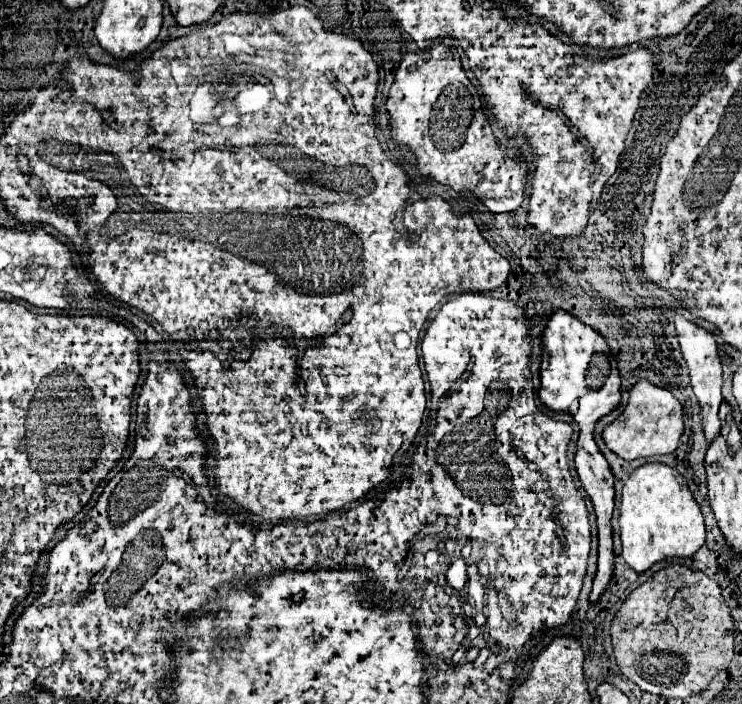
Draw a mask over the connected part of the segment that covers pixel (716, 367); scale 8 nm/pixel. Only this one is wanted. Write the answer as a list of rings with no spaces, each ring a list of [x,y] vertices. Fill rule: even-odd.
[[[674,314],[674,324],[676,324],[676,332],[678,332],[678,340],[680,340],[680,350],[682,356],[688,364],[690,370],[690,384],[694,388],[694,394],[700,402],[700,418],[702,418],[702,426],[706,432],[708,442],[720,432],[720,420],[718,420],[718,406],[722,402],[722,364],[720,364],[720,356],[718,356],[718,346],[716,346],[716,334],[708,332],[700,326],[696,326],[694,322],[686,320],[682,314]]]

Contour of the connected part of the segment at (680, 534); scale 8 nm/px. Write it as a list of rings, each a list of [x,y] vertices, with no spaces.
[[[660,462],[642,464],[626,480],[620,500],[620,532],[622,558],[636,572],[644,572],[664,558],[692,556],[706,540],[704,516],[688,482],[678,470]]]

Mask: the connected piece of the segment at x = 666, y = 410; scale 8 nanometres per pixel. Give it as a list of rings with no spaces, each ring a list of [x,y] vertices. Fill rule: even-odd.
[[[640,380],[630,388],[630,404],[624,410],[624,416],[604,428],[602,440],[616,456],[624,460],[636,460],[674,452],[678,448],[682,430],[682,404],[666,388],[654,386],[648,380]]]

